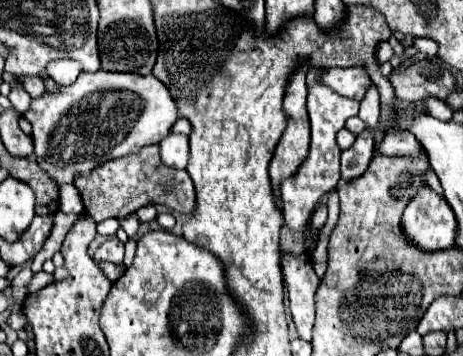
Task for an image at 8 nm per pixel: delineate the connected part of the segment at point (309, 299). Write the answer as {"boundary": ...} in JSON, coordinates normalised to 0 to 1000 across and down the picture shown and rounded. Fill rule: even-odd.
{"boundary":[[[650,713],[646,725],[611,719],[607,725],[611,781],[624,831],[629,888],[650,955],[672,955],[672,921],[680,904],[680,826],[689,809],[689,781],[667,742],[667,725]]]}

